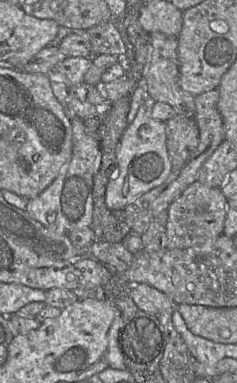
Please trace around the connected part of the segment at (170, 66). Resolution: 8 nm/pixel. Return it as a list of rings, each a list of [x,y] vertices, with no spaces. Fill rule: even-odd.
[[[160,32],[150,34],[152,53],[145,67],[144,80],[146,82],[149,98],[157,102],[164,102],[173,107],[178,115],[195,117],[194,96],[182,90],[179,85],[178,39],[166,36]]]

